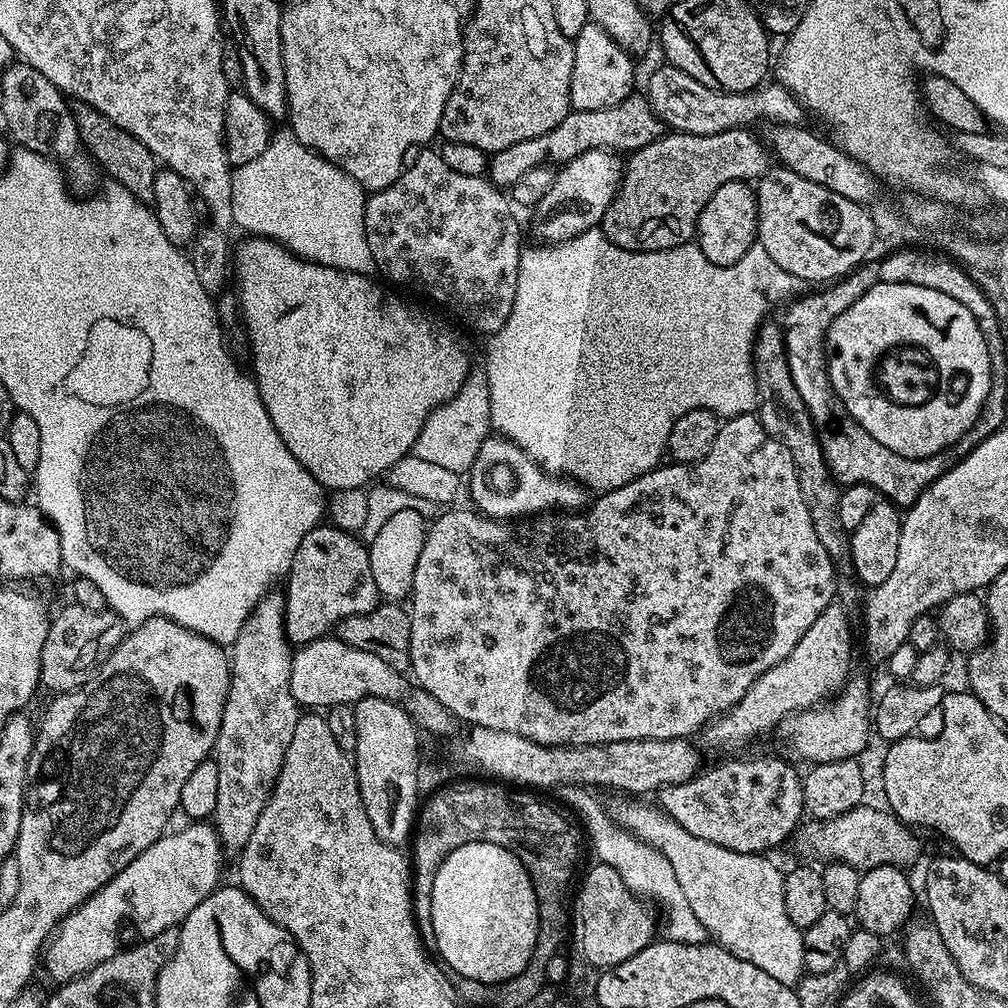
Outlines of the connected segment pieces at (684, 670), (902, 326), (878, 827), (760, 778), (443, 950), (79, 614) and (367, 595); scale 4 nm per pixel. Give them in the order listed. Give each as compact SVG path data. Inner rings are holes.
M749 414L725 419L718 430L718 438L714 438L714 447L710 449L710 454L706 454L706 458L702 458L693 465L675 462L669 463L669 465L669 468L657 466L651 472L634 478L634 482L626 482L626 486L618 486L618 490L597 495L587 505L586 511L568 510L563 514L537 514L531 518L521 518L515 522L492 520L471 507L468 509L452 506L441 511L431 521L426 534L426 542L422 542L422 554L418 558L418 566L414 566L414 582L410 597L410 605L412 604L412 608L410 607L412 617L410 622L411 679L419 687L425 688L431 696L438 698L438 702L442 702L442 706L446 706L446 710L452 713L457 721L465 720L468 726L478 728L513 732L539 744L548 744L552 748L561 746L577 748L583 744L605 744L606 742L622 742L623 740L683 740L693 737L699 733L704 725L722 713L728 712L744 697L746 690L750 690L750 686L760 675L766 670L770 670L778 662L782 662L782 658L786 658L786 654L790 654L790 650L794 650L794 646L798 646L798 638L802 638L802 634L806 634L806 630L810 630L810 626L814 626L814 618L818 618L818 614L822 614L822 610L826 610L829 604L833 603L836 595L834 566L830 562L830 554L826 554L822 542L818 542L818 534L814 534L814 522L810 522L810 510L806 510L802 490L798 490L798 474L794 470L794 458L786 450L786 446L782 446L782 442L778 442L765 430L759 415ZM664 532L684 533L664 552Z
M880 280L874 286L870 286L870 290L866 290L866 294L858 298L858 302L854 302L854 306L842 310L842 314L838 314L834 322L830 322L830 330L824 339L824 352L828 355L828 373L832 391L838 394L839 402L846 406L854 422L858 422L858 426L862 426L866 434L871 434L878 442L882 442L882 446L887 446L888 449L894 450L894 454L902 454L906 458L926 458L939 452L946 452L954 442L958 442L958 438L968 433L970 426L974 426L990 394L992 385L990 350L986 346L986 338L978 322L974 322L974 314L970 314L970 310L966 310L962 302L950 298L950 294L942 294L942 290L930 290L921 284Z
M861 806L829 820L812 820L803 825L799 833L804 848L820 862L849 864L861 870L877 868L883 864L909 866L920 852L917 833L892 815L891 811Z
M756 756L753 760L724 760L721 764L710 765L709 768L707 765L701 767L686 782L664 785L658 793L658 804L665 815L678 822L682 830L690 830L694 838L726 846L726 850L735 852L768 854L771 853L771 848L778 847L792 831L795 833L806 816L804 781L801 773L796 773L797 765L792 764L787 764L776 756Z
M474 841L472 844L458 846L450 853L444 862L438 867L438 874L431 880L432 882L432 925L434 926L435 951L440 951L439 959L447 967L458 970L466 978L474 978L480 984L501 984L503 980L514 978L522 974L522 970L528 968L528 963L532 960L532 953L535 950L535 940L539 938L539 918L538 905L536 904L536 894L531 879L522 861L514 852L504 849L500 845L492 845L486 841Z
M68 602L68 605L65 606L64 609L61 610L60 613L53 615L51 617L50 623L48 625L48 633L46 634L46 642L42 646L42 662L40 663L40 683L46 689L49 688L49 693L59 694L61 692L69 692L70 690L74 690L75 688L81 688L84 683L92 677L93 672L96 671L97 668L100 667L101 664L104 663L104 659L111 654L112 651L117 648L120 644L121 640L124 639L126 635L126 625L123 620L120 619L119 616L116 615L115 612L111 610L105 610L99 612L98 610L88 610L85 606L80 606L75 602Z
M321 526L310 530L292 559L292 565L286 573L288 585L282 588L284 593L284 629L288 642L293 646L303 646L311 640L327 637L342 618L354 614L366 614L381 603L378 586L374 586L374 574L370 570L370 558L365 541L359 535L344 532L335 526Z

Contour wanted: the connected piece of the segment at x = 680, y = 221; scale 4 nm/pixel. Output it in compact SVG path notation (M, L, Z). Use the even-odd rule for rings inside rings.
M747 127L731 128L709 136L673 131L631 153L626 160L624 181L604 215L604 236L610 238L614 246L631 252L657 252L689 243L696 235L696 223L706 202L714 198L718 186L726 186L726 182L735 180L755 182L770 168L770 152L765 141L763 144L750 131Z

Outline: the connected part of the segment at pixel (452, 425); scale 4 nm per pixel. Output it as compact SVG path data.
M476 364L469 369L466 382L459 388L458 394L427 416L412 453L429 463L465 475L471 471L482 442L491 435L491 425L489 379L483 365Z

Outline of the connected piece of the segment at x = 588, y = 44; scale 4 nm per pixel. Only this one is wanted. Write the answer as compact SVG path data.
M588 23L582 26L582 30L574 38L574 74L570 74L570 102L577 112L589 112L590 110L606 110L610 106L618 106L628 96L633 95L632 83L636 80L636 68L634 58L602 26Z

